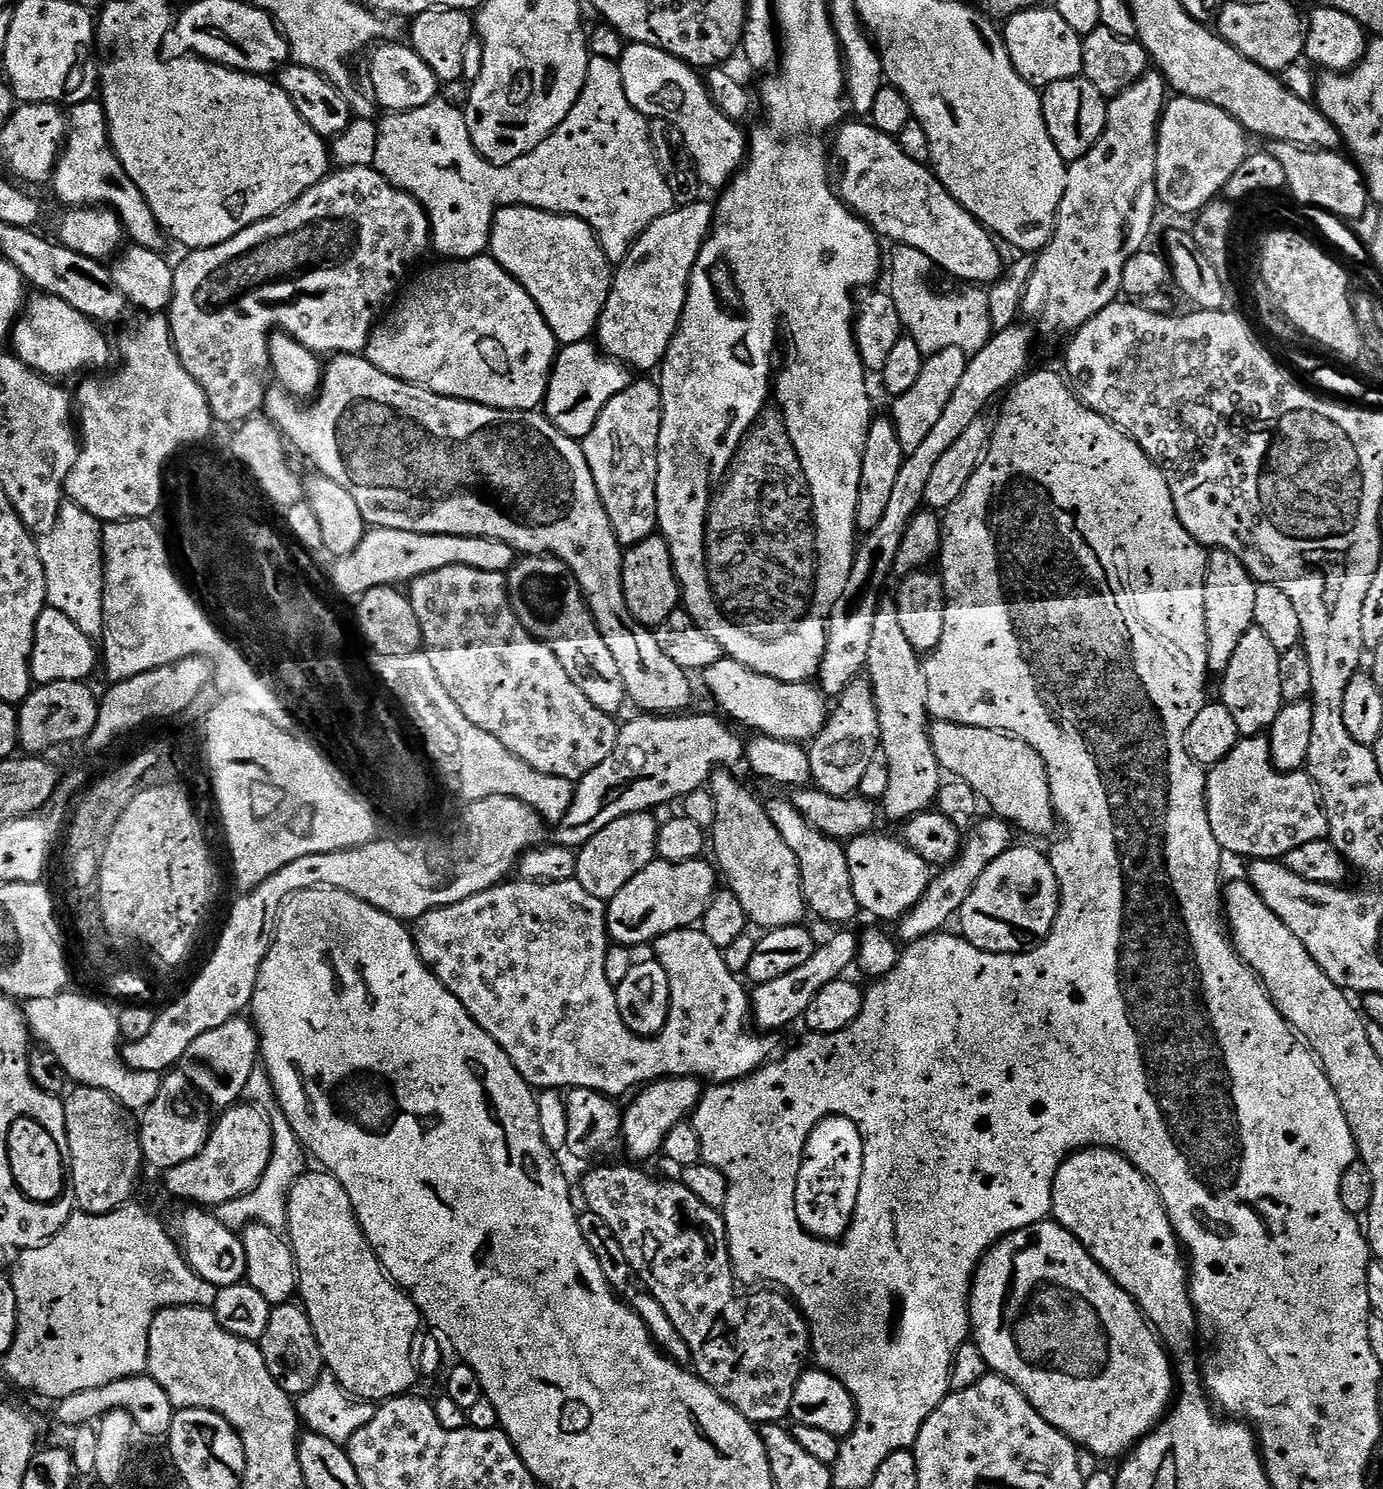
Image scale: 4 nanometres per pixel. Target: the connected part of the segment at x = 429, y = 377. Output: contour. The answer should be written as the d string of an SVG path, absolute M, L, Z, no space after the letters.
M477 254L465 259L461 264L464 264L461 268L456 268L453 272L448 272L445 276L440 276L437 280L432 280L429 284L424 284L421 288L416 288L413 292L406 293L400 301L397 299L387 309L383 319L373 324L372 331L368 333L368 339L366 341L368 360L376 367L373 369L377 373L405 380L408 384L415 384L430 391L458 396L463 400L474 402L478 406L497 408L503 412L519 412L521 410L531 409L537 403L540 395L540 385L543 384L545 376L548 375L548 366L552 362L554 351L552 335L542 326L542 322L536 316L536 311L529 306L528 299L490 261L485 260L483 255Z

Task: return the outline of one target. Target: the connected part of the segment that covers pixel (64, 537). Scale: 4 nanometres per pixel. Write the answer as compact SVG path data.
M71 506L57 507L50 521L50 531L36 544L40 564L40 585L42 602L45 607L54 606L60 611L59 617L73 637L82 642L95 633L98 623L96 616L96 529L97 525L88 520Z

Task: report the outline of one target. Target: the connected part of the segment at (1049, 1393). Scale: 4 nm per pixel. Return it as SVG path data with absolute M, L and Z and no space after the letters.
M1033 1222L1027 1225L1019 1233L1019 1236L1028 1264L1020 1264L1024 1260L1022 1253L1012 1252L1008 1256L1008 1261L1004 1264L1004 1268L1008 1272L969 1271L968 1282L964 1285L964 1313L968 1321L970 1321L970 1328L974 1333L974 1343L978 1346L982 1358L988 1363L989 1369L995 1375L1003 1376L1004 1379L1011 1382L1028 1399L1030 1406L1034 1406L1034 1410L1050 1426L1057 1428L1073 1444L1096 1458L1120 1455L1120 1457L1123 1457L1133 1445L1143 1440L1157 1424L1161 1423L1162 1417L1169 1411L1170 1401L1173 1399L1172 1364L1168 1361L1169 1353L1166 1351L1161 1337L1157 1335L1152 1325L1148 1323L1145 1313L1133 1308L1132 1303L1124 1295L1118 1290L1114 1290L1114 1286L1110 1286L1098 1274L1094 1274L1094 1270L1082 1258L1076 1256L1074 1250L1064 1244L1050 1229Z

